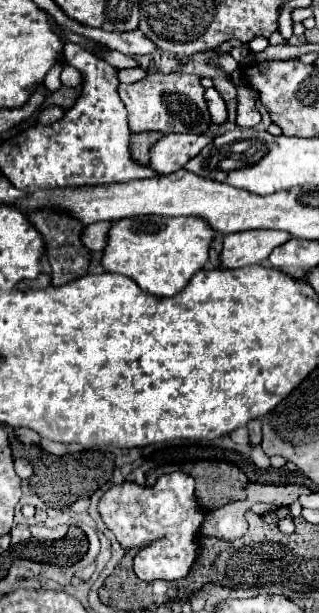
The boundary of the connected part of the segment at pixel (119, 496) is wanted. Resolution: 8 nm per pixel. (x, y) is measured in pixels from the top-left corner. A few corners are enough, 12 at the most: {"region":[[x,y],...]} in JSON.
{"region":[[194,480],[124,482],[98,506],[140,580],[186,578],[204,512]]}

